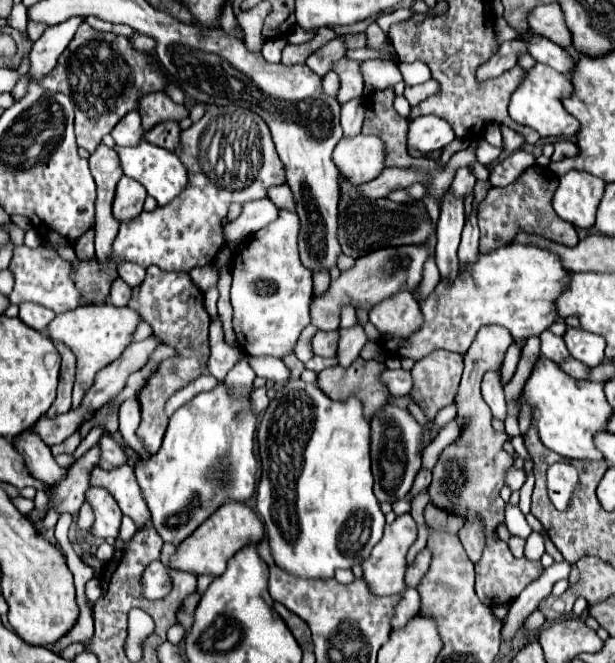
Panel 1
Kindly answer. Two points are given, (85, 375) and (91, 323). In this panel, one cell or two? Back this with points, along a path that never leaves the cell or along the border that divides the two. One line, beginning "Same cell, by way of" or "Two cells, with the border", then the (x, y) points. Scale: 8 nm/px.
Same cell, by way of (93, 362)

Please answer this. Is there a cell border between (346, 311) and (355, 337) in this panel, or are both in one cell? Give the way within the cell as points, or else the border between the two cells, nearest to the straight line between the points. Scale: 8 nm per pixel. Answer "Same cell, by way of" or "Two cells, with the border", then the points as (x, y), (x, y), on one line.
Two cells, with the border (340, 329), (350, 329), (351, 327), (355, 327), (355, 325), (358, 324)

